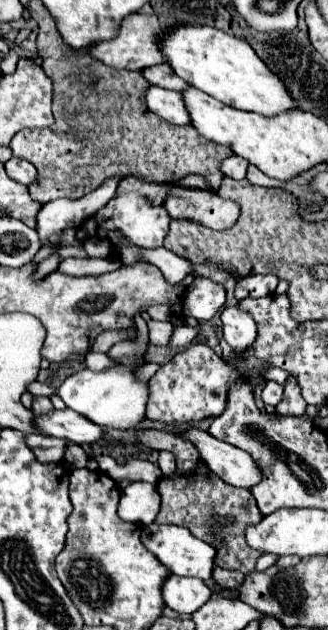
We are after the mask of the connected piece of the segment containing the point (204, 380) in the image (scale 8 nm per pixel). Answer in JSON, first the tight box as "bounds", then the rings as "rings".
{"bounds":[147,343,241,423],"rings":[[[193,343],[151,377],[147,417],[165,423],[187,423],[205,417],[219,417],[225,411],[229,389],[239,383],[241,373],[233,363],[219,357],[209,345]]]}

